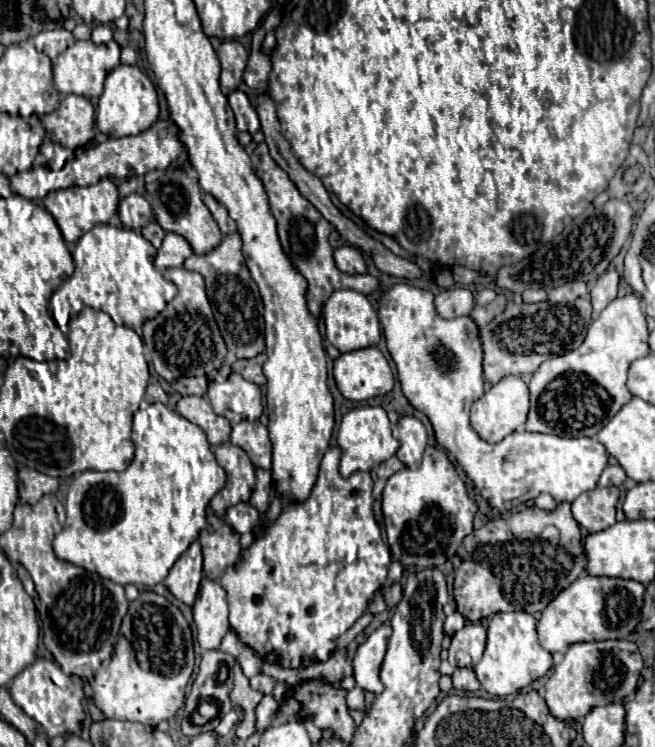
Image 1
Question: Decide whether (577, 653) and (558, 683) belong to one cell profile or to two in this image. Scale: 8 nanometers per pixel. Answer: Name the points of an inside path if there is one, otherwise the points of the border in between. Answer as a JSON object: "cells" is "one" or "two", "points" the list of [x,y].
{"cells":"one","points":[[572,678]]}

